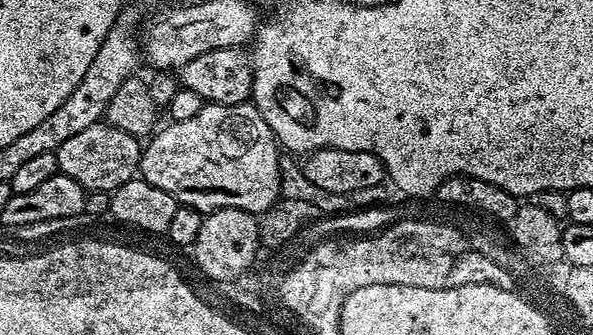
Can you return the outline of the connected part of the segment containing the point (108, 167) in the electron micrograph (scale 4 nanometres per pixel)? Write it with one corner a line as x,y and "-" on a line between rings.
99,121
81,133
68,137
64,145
56,152
58,170
61,174
72,177
86,191
108,191
113,193
120,185
139,174
142,161
143,144
139,136
124,133
105,121

